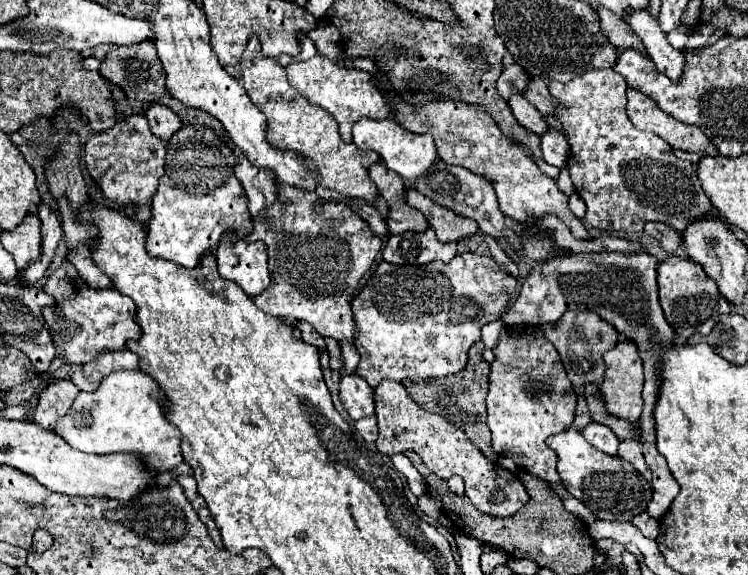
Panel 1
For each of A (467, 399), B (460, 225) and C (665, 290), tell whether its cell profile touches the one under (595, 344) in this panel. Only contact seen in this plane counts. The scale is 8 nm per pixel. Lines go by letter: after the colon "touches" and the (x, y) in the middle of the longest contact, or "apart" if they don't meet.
A: apart
B: apart
C: apart

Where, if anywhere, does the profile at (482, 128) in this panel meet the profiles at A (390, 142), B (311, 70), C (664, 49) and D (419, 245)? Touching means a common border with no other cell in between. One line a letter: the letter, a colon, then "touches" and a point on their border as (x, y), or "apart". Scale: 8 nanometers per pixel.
A: touches (418, 133)
B: touches (388, 102)
C: apart
D: apart

